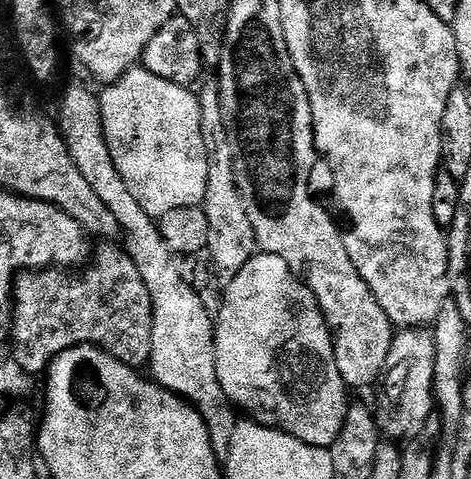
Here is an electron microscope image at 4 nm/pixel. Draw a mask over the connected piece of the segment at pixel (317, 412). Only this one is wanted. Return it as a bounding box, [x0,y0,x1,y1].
[215,251,349,449]

